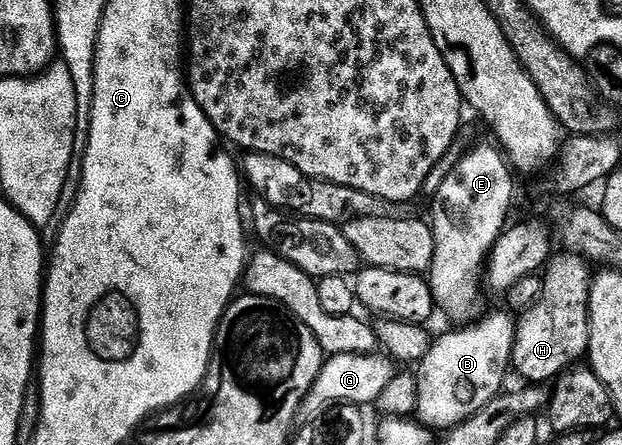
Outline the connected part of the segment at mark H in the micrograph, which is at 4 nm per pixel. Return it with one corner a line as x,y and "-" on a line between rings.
578,255
566,256
556,256
550,262
546,270
547,282
543,285
543,298
517,321
511,365
514,372
516,369
527,383
554,382
579,363
574,361
579,361
582,357
584,360
588,356
593,277
590,272
587,274
588,266
584,258

